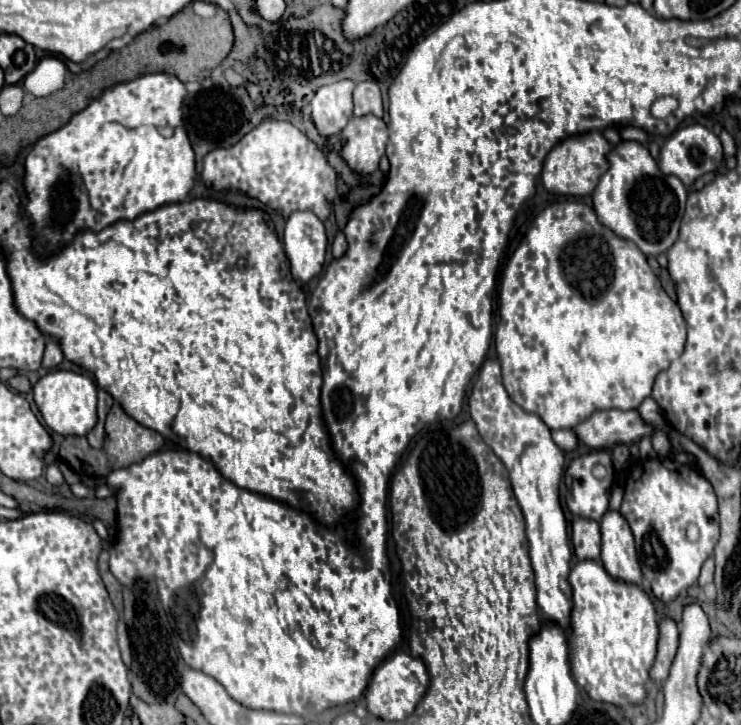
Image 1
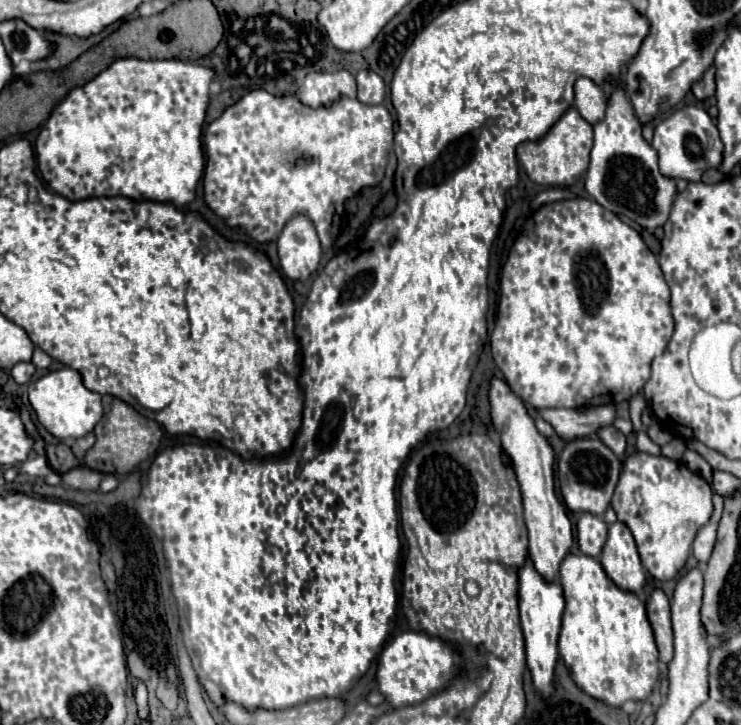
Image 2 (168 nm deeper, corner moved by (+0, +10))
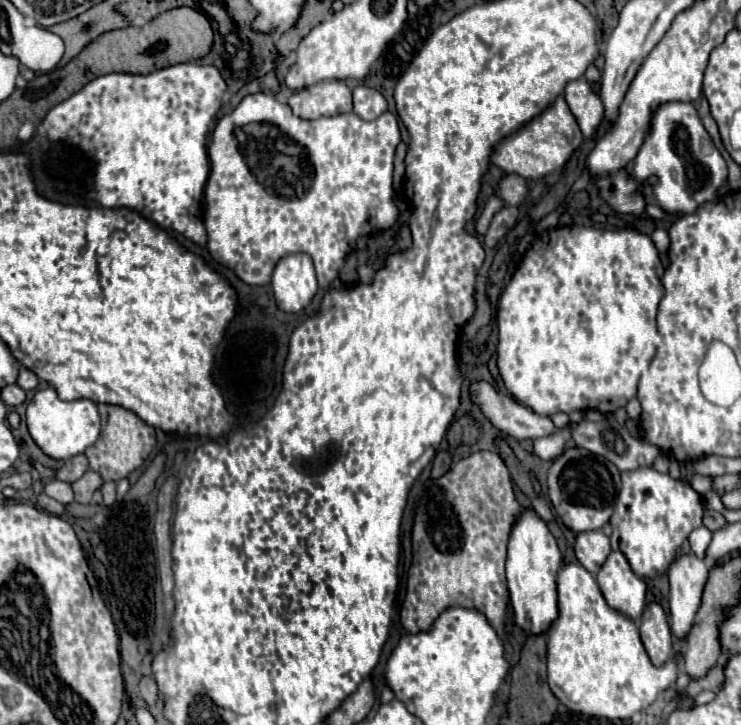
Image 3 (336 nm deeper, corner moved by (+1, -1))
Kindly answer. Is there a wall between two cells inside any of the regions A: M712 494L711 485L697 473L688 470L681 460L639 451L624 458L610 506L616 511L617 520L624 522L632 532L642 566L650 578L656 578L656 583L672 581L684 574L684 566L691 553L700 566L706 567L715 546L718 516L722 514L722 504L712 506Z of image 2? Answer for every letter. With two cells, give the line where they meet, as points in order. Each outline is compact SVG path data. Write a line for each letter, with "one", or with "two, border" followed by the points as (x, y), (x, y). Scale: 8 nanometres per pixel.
A: two, border (714, 506), (709, 521), (693, 539), (693, 552)

